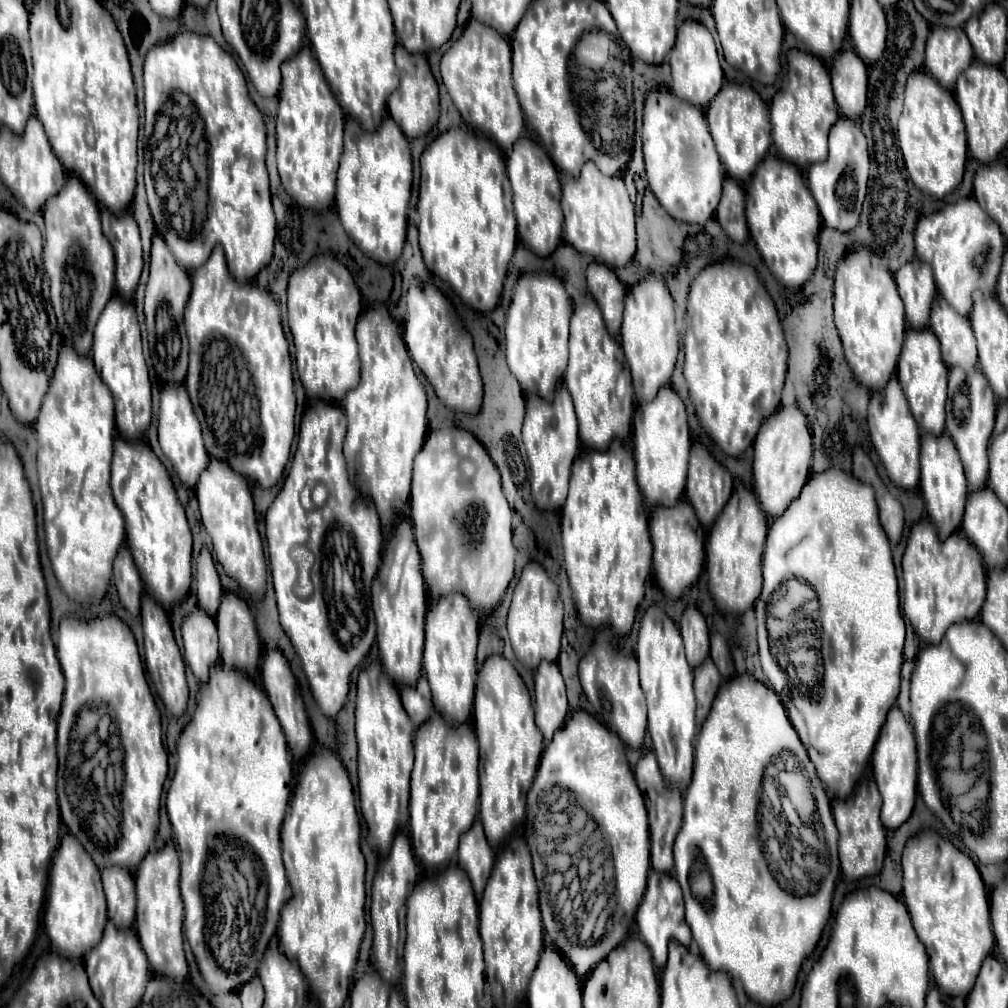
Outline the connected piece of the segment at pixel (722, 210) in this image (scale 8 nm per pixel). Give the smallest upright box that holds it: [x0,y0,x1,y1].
[716,178,748,244]

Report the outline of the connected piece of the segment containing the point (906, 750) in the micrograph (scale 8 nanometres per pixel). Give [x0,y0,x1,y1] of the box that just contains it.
[872,706,916,830]

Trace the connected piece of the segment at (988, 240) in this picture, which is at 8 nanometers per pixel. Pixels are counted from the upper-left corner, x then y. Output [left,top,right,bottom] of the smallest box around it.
[914,198,1006,316]

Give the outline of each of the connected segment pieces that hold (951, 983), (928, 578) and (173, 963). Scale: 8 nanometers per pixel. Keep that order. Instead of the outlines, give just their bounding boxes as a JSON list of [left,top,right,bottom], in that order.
[[902,830,994,996],[902,518,986,644],[136,848,188,980]]

